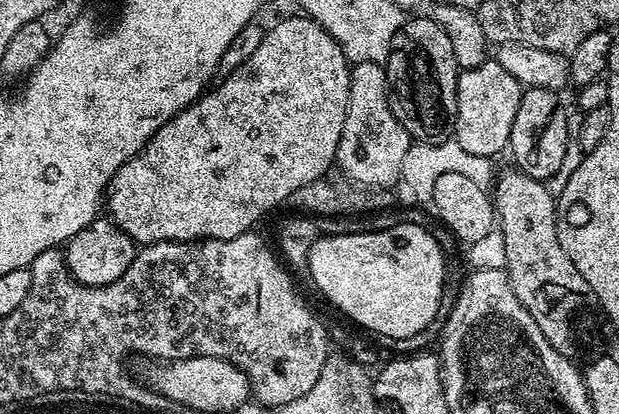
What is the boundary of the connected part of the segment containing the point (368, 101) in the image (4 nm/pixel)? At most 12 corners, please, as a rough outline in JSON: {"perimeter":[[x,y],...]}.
{"perimeter":[[351,66],[338,169],[391,188],[413,139],[386,69]]}

